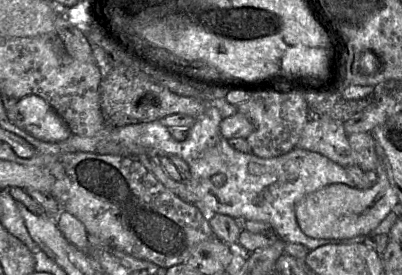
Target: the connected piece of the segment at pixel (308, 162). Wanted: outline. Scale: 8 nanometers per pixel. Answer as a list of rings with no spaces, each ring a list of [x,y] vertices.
[[[208,106],[190,127],[184,141],[175,140],[161,120],[138,123],[138,126],[142,126],[142,134],[147,133],[155,139],[155,147],[164,155],[177,155],[188,163],[191,177],[185,184],[195,195],[195,205],[206,213],[225,214],[239,221],[268,223],[282,241],[301,244],[309,251],[325,245],[363,244],[365,236],[350,239],[311,238],[302,232],[296,218],[296,205],[307,194],[331,184],[355,187],[345,168],[320,153],[300,147],[272,158],[239,152],[222,135],[222,119],[217,107]]]

